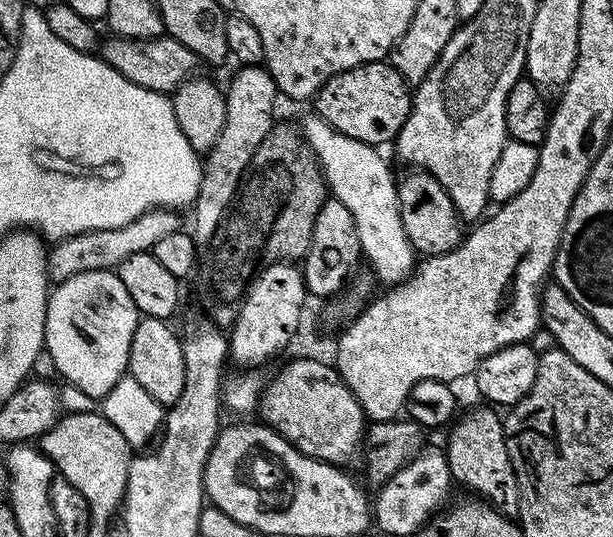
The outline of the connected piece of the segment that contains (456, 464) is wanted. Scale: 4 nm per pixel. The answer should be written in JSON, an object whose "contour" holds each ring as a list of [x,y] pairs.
{"contour":[[[481,406],[468,412],[462,420],[459,418],[449,428],[450,444],[445,444],[444,450],[450,466],[450,478],[457,486],[459,483],[460,486],[467,487],[470,490],[467,492],[473,493],[491,507],[497,507],[503,515],[514,517],[518,514],[518,486],[502,432],[504,419],[497,410]]]}

